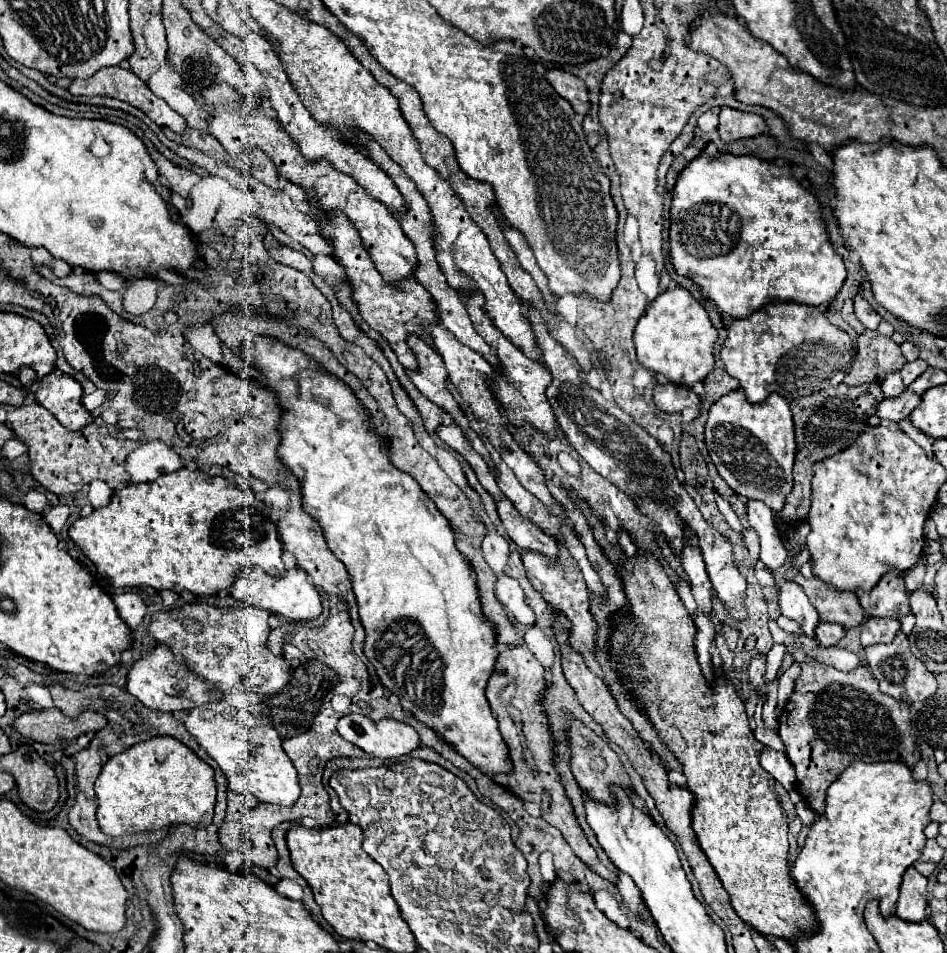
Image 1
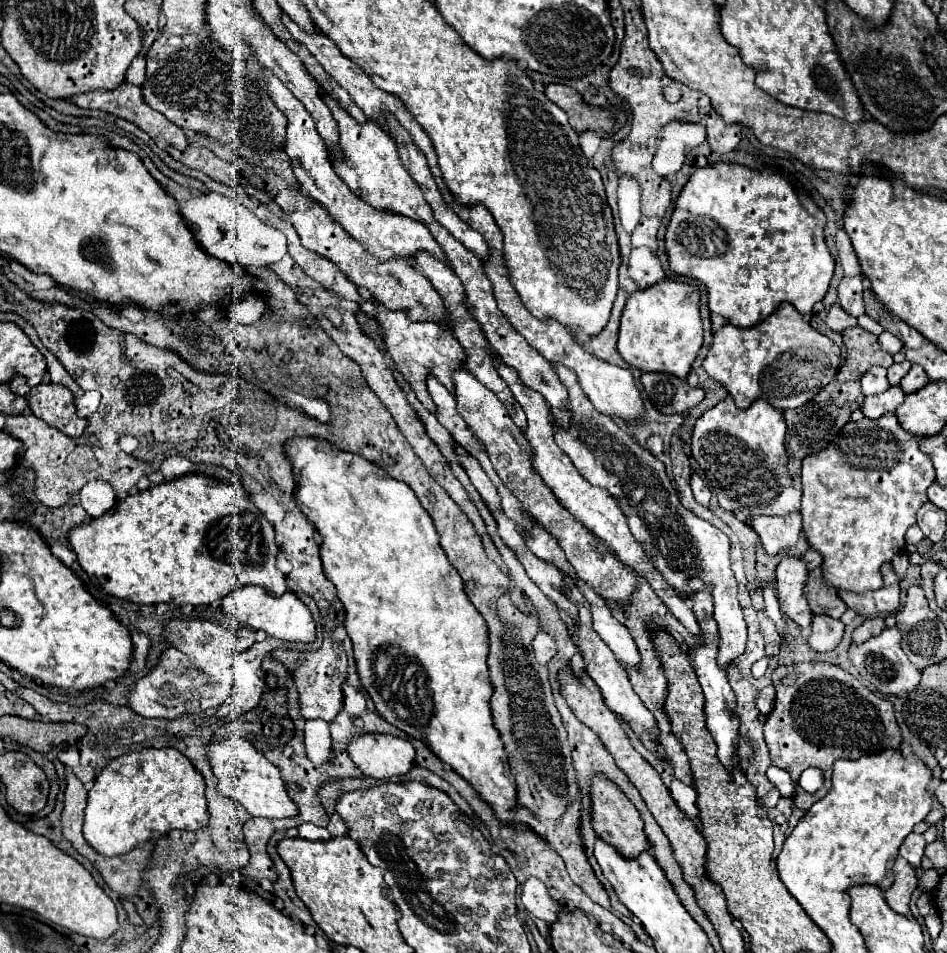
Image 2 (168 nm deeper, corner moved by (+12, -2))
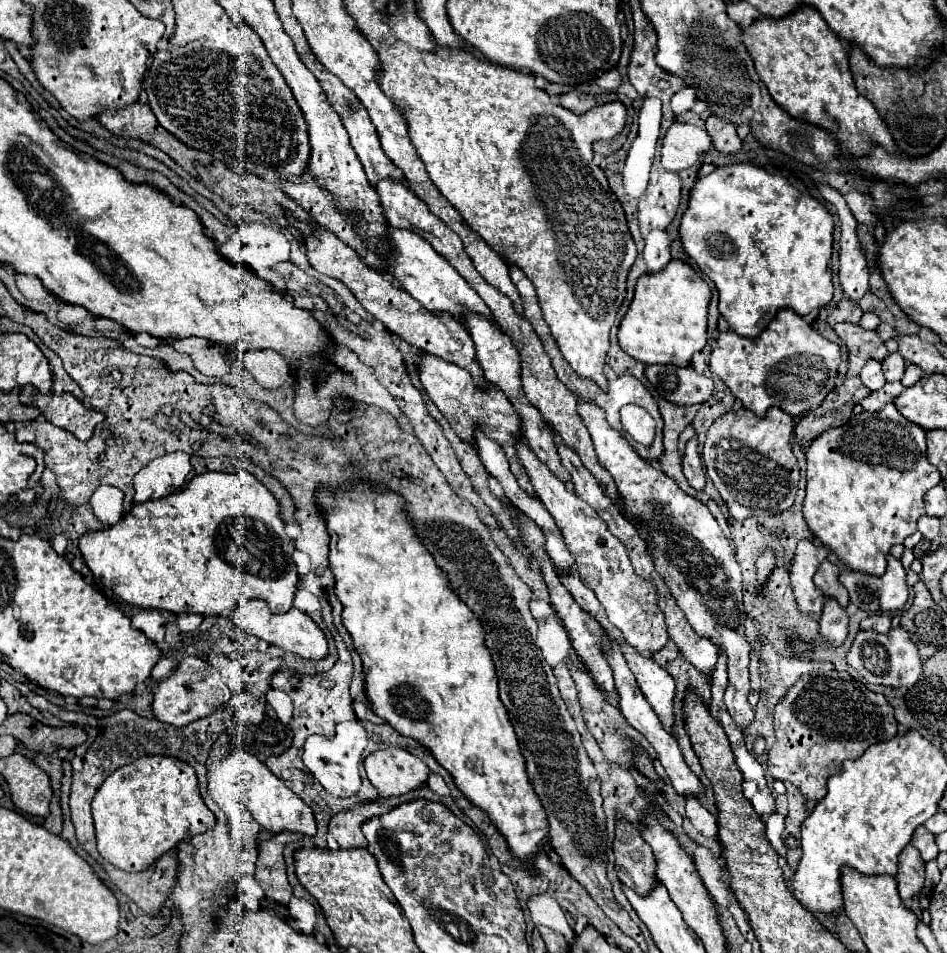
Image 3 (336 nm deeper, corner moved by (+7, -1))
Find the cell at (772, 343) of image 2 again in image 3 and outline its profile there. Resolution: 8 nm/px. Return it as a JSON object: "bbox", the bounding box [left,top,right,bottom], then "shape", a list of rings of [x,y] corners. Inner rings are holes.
{"bbox":[709,308,841,416],"shape":[[[783,308],[755,338],[745,338],[731,330],[719,334],[717,346],[711,352],[709,370],[757,416],[765,414],[771,406],[777,406],[791,416],[801,416],[817,408],[833,390],[839,362],[841,350],[835,342],[825,340],[799,314]]]}

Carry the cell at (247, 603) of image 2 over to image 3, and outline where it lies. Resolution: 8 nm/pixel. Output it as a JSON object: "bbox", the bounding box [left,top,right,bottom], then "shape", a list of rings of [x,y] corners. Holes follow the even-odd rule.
{"bbox":[233,600,327,660],"shape":[[[243,600],[233,610],[233,624],[243,632],[259,640],[265,640],[271,646],[277,646],[285,652],[297,654],[305,660],[321,660],[327,656],[327,640],[321,628],[301,610],[291,608],[285,614],[269,614],[269,608],[261,600]]]}

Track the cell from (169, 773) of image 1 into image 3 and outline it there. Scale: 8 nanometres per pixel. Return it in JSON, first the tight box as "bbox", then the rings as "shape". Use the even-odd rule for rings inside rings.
{"bbox":[93,758,215,872],"shape":[[[139,758],[105,778],[93,798],[97,848],[105,860],[127,872],[143,872],[181,840],[215,826],[215,814],[199,794],[195,770],[177,758]]]}

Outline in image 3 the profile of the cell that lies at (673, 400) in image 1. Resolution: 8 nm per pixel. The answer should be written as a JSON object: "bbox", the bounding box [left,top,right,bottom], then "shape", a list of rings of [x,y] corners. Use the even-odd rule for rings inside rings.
{"bbox":[645,364,713,406],"shape":[[[653,364],[647,366],[645,376],[665,400],[681,406],[703,404],[713,394],[713,380],[705,374],[697,374],[691,366]]]}

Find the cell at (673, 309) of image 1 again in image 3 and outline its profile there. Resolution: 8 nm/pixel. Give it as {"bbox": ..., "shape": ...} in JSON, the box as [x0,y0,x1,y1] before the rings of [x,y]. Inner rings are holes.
{"bbox":[619,260,711,366],"shape":[[[671,260],[663,270],[637,280],[633,302],[619,326],[619,346],[643,364],[687,366],[691,356],[707,342],[707,306],[711,290],[705,280],[683,260]]]}

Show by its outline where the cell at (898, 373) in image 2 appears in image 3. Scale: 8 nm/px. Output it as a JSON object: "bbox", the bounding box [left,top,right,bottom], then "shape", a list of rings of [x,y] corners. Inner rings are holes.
{"bbox":[881,352,905,382],"shape":[[[893,352],[893,354],[887,354],[885,360],[881,362],[881,368],[883,368],[883,374],[887,378],[887,382],[893,382],[893,380],[899,380],[903,370],[905,370],[905,360],[901,358],[899,352]]]}

